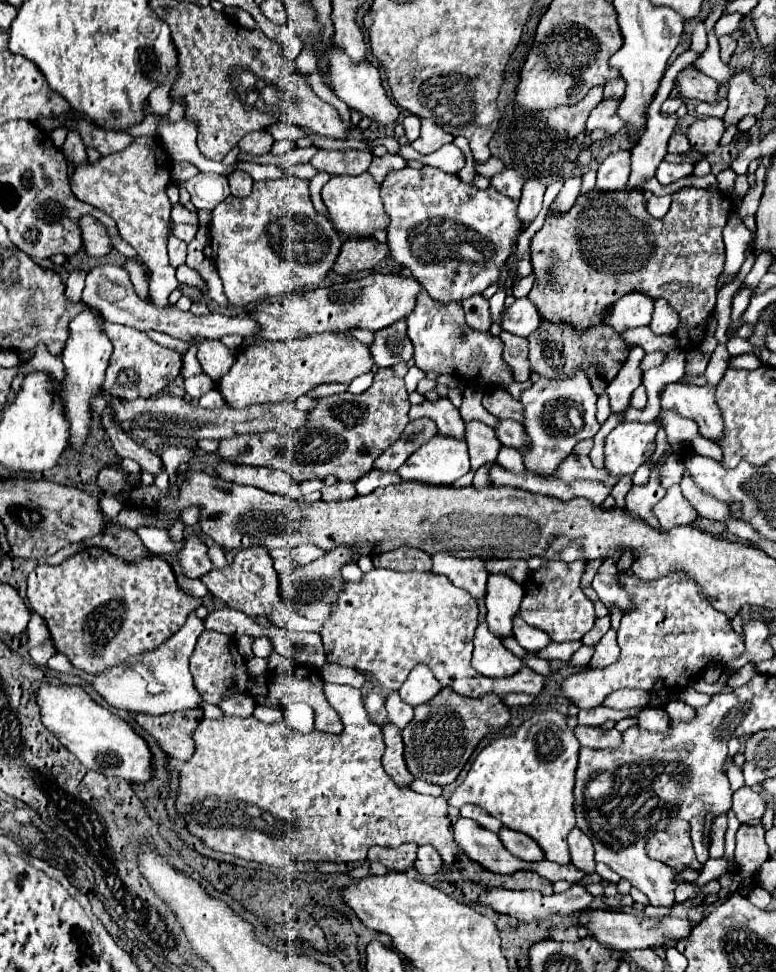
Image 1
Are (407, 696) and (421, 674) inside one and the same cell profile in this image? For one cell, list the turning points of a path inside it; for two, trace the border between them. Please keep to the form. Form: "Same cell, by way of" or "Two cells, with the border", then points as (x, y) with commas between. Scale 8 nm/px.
Same cell, by way of (416, 687)

